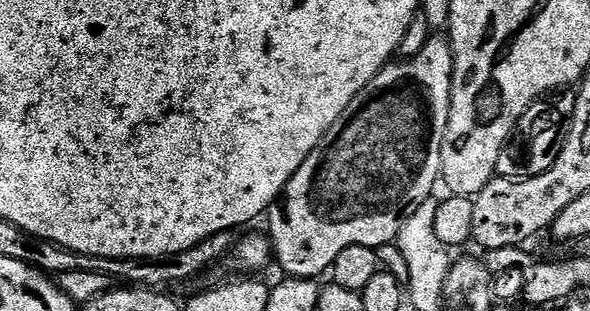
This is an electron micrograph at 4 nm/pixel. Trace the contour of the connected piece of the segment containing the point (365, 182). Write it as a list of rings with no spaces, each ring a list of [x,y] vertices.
[[[432,35],[425,42],[425,50],[411,60],[400,59],[379,71],[377,78],[352,100],[351,113],[342,127],[311,151],[283,189],[281,199],[271,205],[265,216],[266,231],[274,263],[279,263],[288,277],[319,278],[322,272],[323,275],[330,273],[333,262],[337,262],[337,254],[349,250],[349,246],[369,246],[378,250],[384,244],[398,241],[401,226],[417,214],[425,201],[432,199],[434,192],[431,191],[441,180],[441,146],[449,126],[453,74],[451,45],[439,36],[442,35]]]

